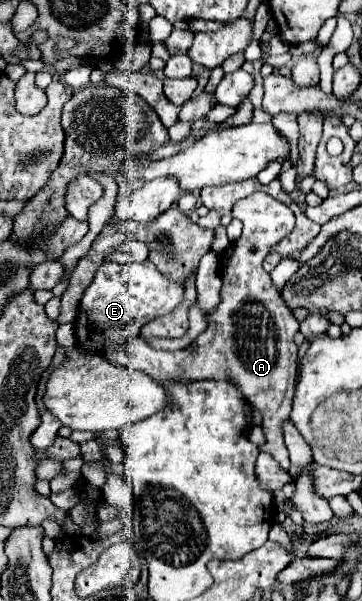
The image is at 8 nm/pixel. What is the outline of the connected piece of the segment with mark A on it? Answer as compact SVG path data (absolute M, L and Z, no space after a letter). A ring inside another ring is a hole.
M251 193L243 201L237 201L233 205L233 217L243 223L243 235L239 241L231 243L221 255L223 261L223 303L219 303L219 309L211 315L211 323L195 341L189 349L183 349L181 353L173 351L155 351L151 349L143 339L133 339L123 345L117 345L109 351L103 353L103 357L111 365L127 365L129 369L137 369L153 377L155 381L195 381L195 379L233 379L239 387L239 391L245 395L245 399L251 403L253 409L259 409L263 415L263 433L265 433L265 445L259 447L259 451L269 453L271 457L277 459L283 471L289 471L289 453L283 443L283 421L291 413L291 403L293 403L293 391L295 391L295 373L297 373L297 345L293 341L293 335L299 331L299 321L293 317L293 313L283 305L283 299L279 297L279 291L273 287L269 273L261 267L263 259L269 255L271 247L275 247L287 233L293 231L295 227L295 215L293 211L269 197L267 193Z

